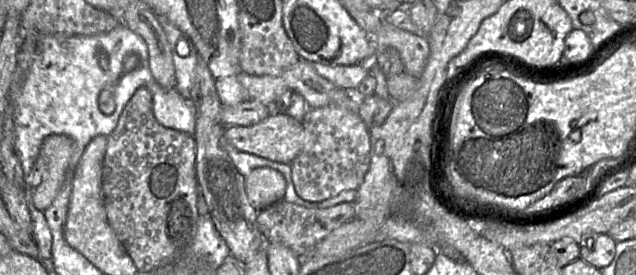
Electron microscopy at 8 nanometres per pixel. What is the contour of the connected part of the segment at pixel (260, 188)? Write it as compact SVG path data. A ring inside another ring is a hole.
M258 167L245 177L245 190L250 204L259 211L284 199L286 181L277 170Z

